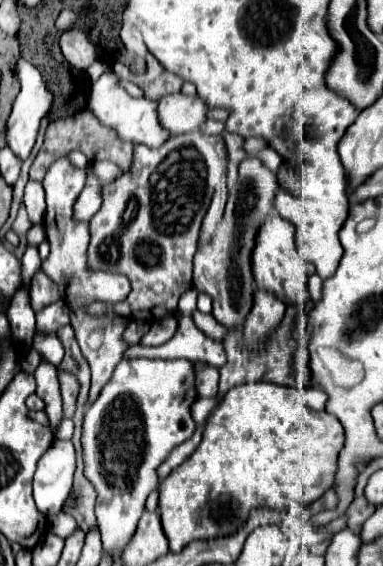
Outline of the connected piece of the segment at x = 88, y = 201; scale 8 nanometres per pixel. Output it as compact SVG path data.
M92 165L86 167L86 187L82 189L80 197L78 197L78 203L74 207L74 217L80 219L80 221L88 221L92 219L100 205L102 205L102 183L100 179L94 175L92 171Z

